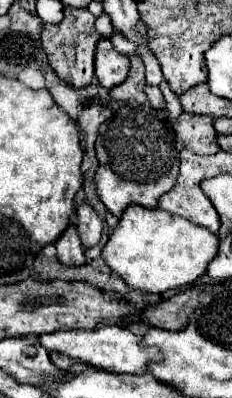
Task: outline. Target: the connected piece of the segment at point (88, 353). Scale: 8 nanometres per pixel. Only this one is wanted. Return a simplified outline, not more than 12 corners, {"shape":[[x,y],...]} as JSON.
{"shape":[[130,328],[40,334],[62,352],[108,372],[144,374],[160,350]]}

